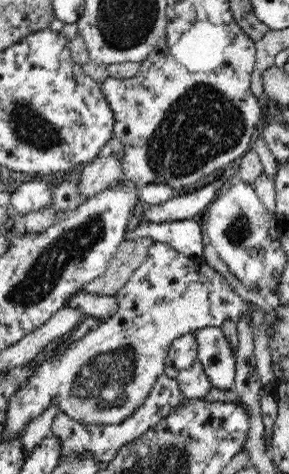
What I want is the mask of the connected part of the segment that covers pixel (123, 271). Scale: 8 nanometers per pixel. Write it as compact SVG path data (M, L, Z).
M146 239L124 241L116 250L109 266L96 279L82 284L71 297L78 294L116 296L145 260L148 248L153 243Z

